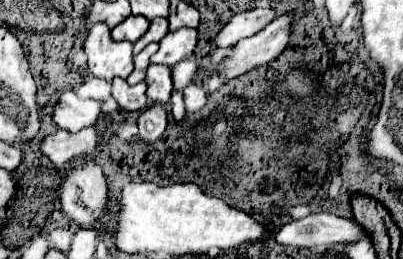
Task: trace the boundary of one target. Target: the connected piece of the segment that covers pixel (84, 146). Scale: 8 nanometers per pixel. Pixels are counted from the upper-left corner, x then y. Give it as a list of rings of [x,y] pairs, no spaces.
[[[87,127],[79,133],[55,129],[51,135],[47,135],[39,143],[39,149],[55,165],[65,165],[73,159],[78,159],[78,162],[83,163],[84,157],[91,157],[95,153],[97,139],[99,139],[99,131],[95,127]]]

